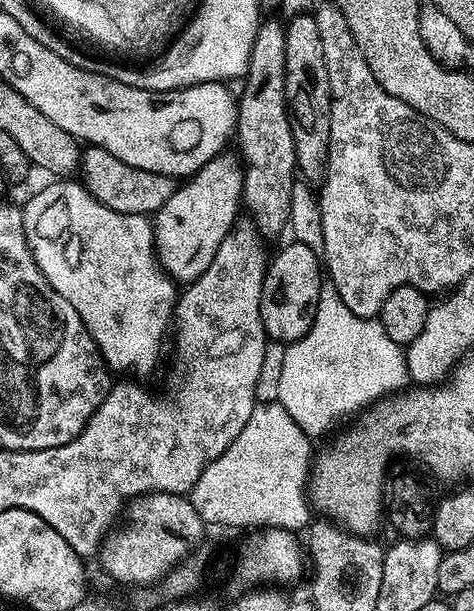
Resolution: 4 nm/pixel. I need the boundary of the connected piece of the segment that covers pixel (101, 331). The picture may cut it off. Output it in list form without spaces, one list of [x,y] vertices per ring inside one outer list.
[[[54,179],[51,185],[31,195],[30,202],[22,209],[26,242],[44,279],[76,307],[76,315],[80,315],[84,327],[101,349],[107,366],[114,371],[130,369],[157,355],[162,332],[165,329],[167,332],[174,315],[176,285],[156,262],[151,218],[112,211],[112,207],[104,207],[104,203],[97,201],[85,184],[75,181]]]

